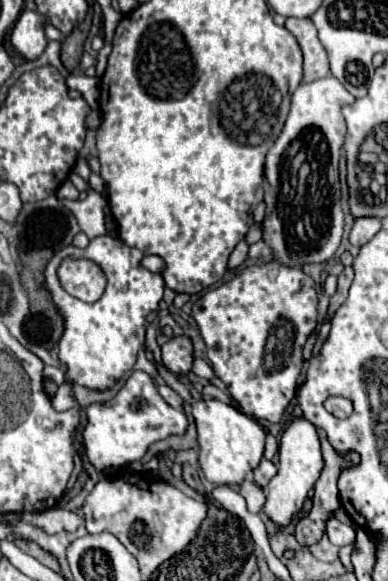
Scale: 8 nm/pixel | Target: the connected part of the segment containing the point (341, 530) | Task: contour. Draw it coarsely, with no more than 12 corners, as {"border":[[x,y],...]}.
{"border":[[336,517],[326,523],[328,539],[338,545],[352,545],[354,527]]}

